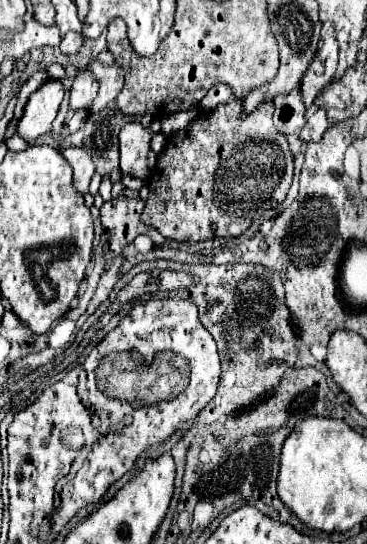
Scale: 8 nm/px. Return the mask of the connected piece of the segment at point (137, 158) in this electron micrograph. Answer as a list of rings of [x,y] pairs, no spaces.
[[[152,121],[150,129],[144,129],[140,123],[128,123],[122,127],[122,131],[120,131],[120,171],[124,175],[132,175],[132,177],[138,177],[144,183],[148,183],[150,171],[146,165],[146,155],[150,151],[150,137],[152,137],[152,133],[158,133],[158,131],[160,131],[158,121]]]

